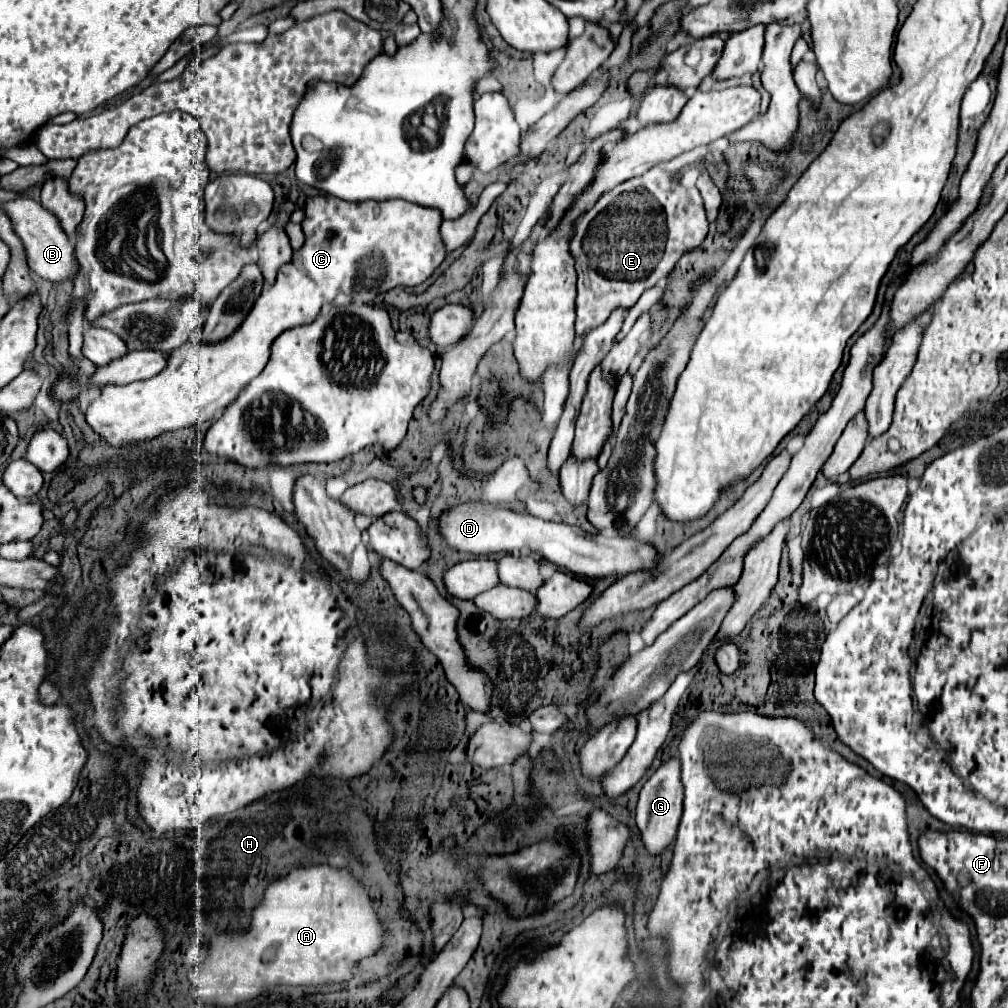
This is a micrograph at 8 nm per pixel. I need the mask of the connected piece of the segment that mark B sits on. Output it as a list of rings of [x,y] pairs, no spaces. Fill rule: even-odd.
[[[15,198],[9,202],[3,202],[3,210],[15,222],[15,232],[25,244],[29,266],[41,278],[61,284],[61,282],[73,280],[77,276],[75,270],[79,270],[79,266],[77,266],[75,256],[73,256],[73,242],[63,232],[55,214],[51,214],[47,208],[43,208],[39,202],[35,202],[31,198]]]

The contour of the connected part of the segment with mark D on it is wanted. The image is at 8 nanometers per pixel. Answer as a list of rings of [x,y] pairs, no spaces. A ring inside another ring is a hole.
[[[465,504],[459,508],[453,508],[451,512],[443,514],[439,520],[441,532],[445,542],[451,548],[457,548],[461,552],[471,554],[493,554],[493,552],[513,552],[521,550],[523,544],[527,544],[531,550],[541,550],[543,558],[577,574],[587,578],[599,578],[619,572],[635,572],[635,570],[649,570],[655,566],[655,548],[645,546],[639,540],[633,538],[621,538],[615,532],[585,532],[577,526],[567,524],[555,524],[541,520],[537,516],[531,516],[527,512],[519,514],[513,510],[495,508],[491,504]]]

